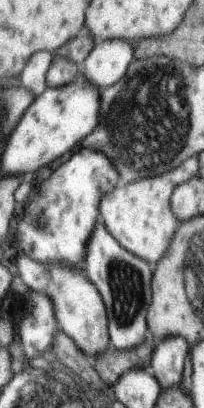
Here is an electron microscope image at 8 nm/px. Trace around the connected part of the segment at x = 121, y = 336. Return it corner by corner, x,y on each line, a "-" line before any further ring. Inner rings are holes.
99,220
95,224
95,230
87,244
85,270
87,278
91,278
91,282
99,288
99,292
107,304
111,347
117,348
117,350
129,350
139,346
147,332
145,330
145,312
148,309
147,302
151,302
149,264
145,260
137,258
135,254
127,252
123,246
119,246
119,240

